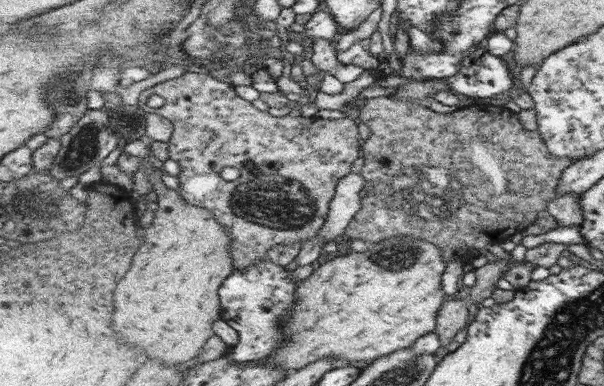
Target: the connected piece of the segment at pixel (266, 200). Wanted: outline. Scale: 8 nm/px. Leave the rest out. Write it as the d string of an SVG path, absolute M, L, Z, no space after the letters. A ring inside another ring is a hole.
M186 73L182 76L169 80L150 89L145 89L141 92L138 99L138 106L145 111L145 113L157 113L167 117L174 125L175 130L172 139L169 141L170 159L176 161L180 165L180 173L178 179L180 186L176 189L179 194L187 202L192 205L202 206L203 208L210 208L212 213L215 213L216 218L226 228L230 229L233 235L233 258L235 259L235 271L242 268L249 268L252 264L260 264L262 260L268 260L270 257L270 249L278 249L278 245L294 245L294 242L303 244L307 239L314 237L325 224L327 220L332 198L335 196L339 181L352 173L352 163L361 157L361 133L358 131L359 124L356 121L345 117L337 120L322 119L320 117L291 117L290 115L282 117L274 117L266 111L256 109L250 101L242 99L236 95L234 87L223 80L218 81L212 75L206 73ZM159 95L165 99L165 104L158 108L148 107L148 96Z

